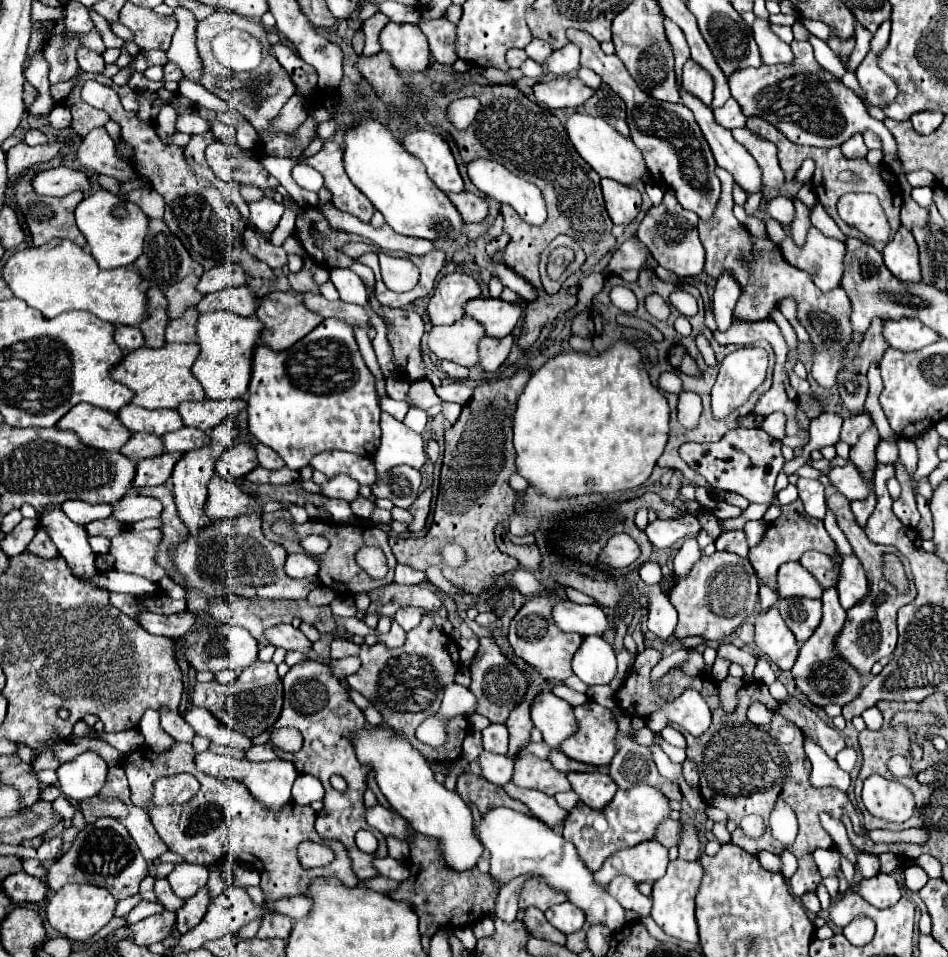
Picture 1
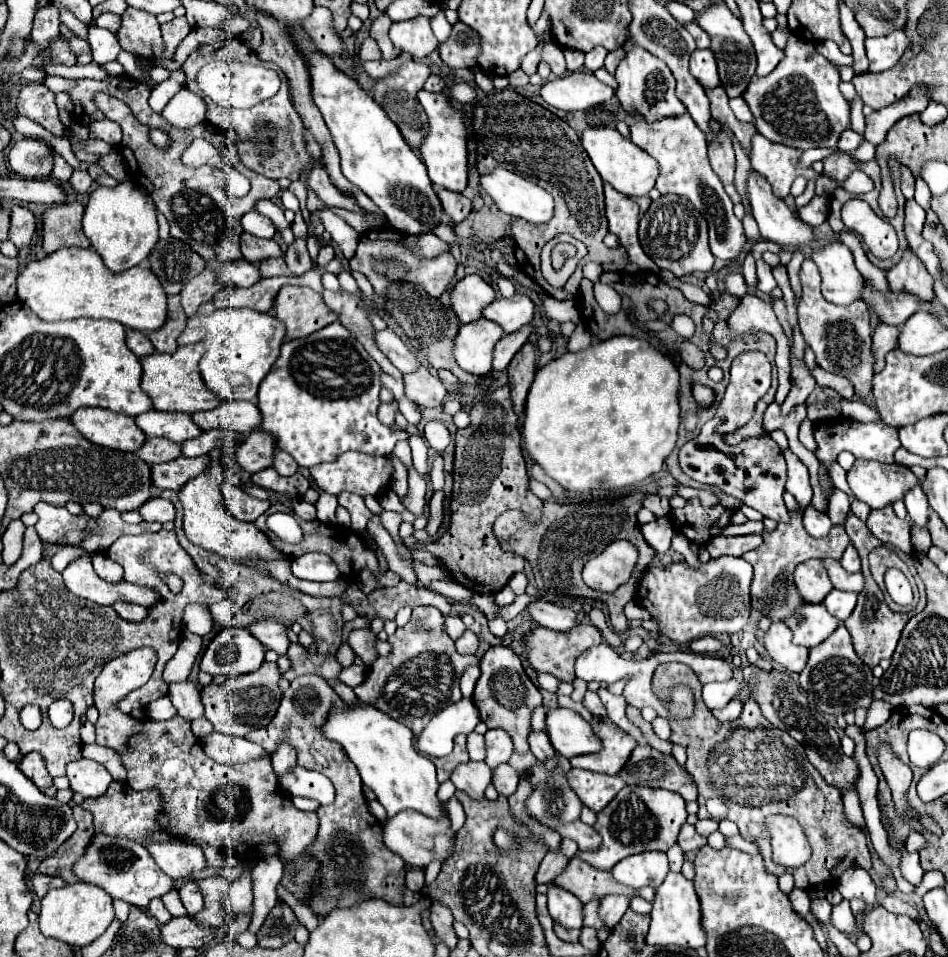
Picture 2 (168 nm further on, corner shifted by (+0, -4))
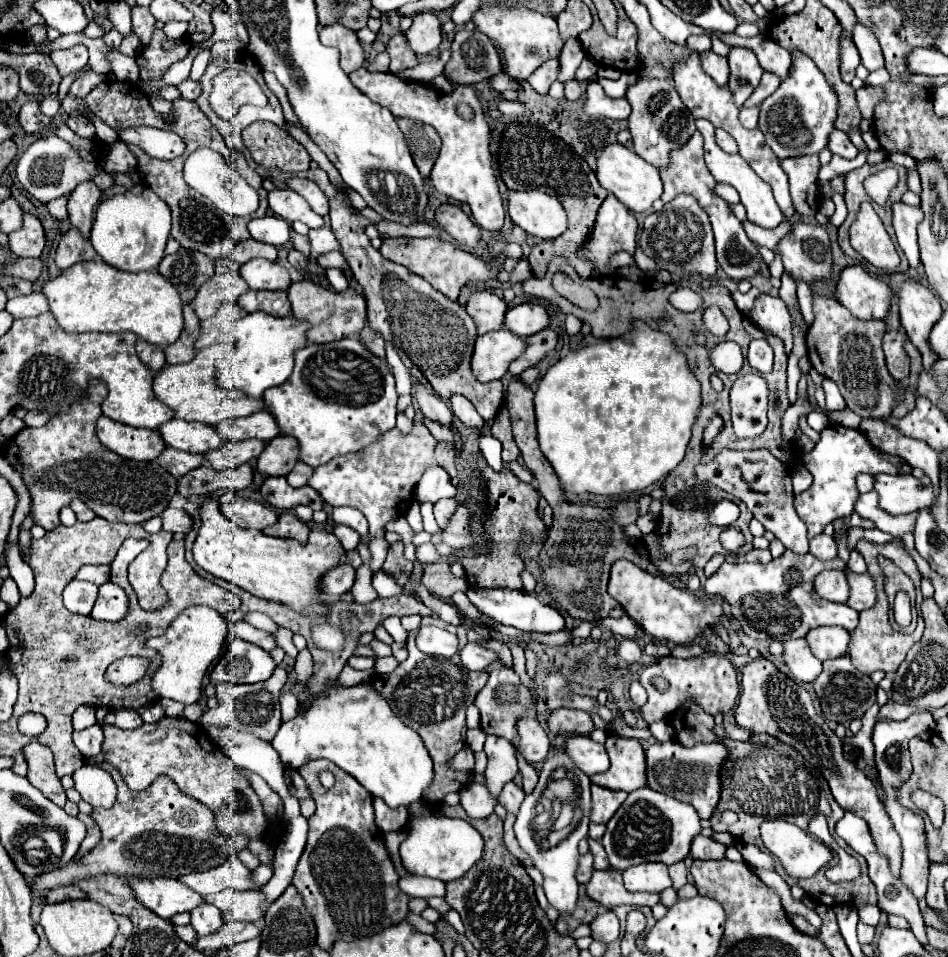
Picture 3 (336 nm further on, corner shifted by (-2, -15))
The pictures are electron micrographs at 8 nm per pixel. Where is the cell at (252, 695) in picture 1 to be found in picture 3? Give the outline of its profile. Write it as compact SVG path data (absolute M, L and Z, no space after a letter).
M276 668L272 678L258 684L216 684L218 710L208 710L202 714L200 722L204 726L228 726L234 730L250 732L262 740L272 740L280 728L280 690L284 688L288 676L284 668Z

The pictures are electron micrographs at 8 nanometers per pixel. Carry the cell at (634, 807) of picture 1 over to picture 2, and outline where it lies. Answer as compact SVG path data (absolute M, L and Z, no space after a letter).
M628 785L614 797L614 801L598 813L594 823L596 833L602 837L602 845L594 851L578 851L576 857L594 865L596 869L610 871L620 859L628 855L636 855L642 851L668 851L678 837L680 827L686 823L686 807L684 799L678 793L666 789L650 789L650 787L636 787Z

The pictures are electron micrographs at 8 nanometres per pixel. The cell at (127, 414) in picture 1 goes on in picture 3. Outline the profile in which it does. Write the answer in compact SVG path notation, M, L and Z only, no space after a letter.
M172 418L158 428L164 442L172 448L192 452L192 454L206 454L214 448L224 444L220 432L216 428L200 424L200 422L186 422L180 418Z

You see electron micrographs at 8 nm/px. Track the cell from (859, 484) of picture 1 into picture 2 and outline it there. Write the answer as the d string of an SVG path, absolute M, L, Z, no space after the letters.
M858 459L858 461L854 461L854 467L848 471L848 485L852 489L852 495L858 501L864 501L870 509L880 509L880 507L886 507L886 505L902 499L904 493L910 487L914 487L916 483L918 483L916 475L908 467L902 467L902 465L884 465L878 461Z

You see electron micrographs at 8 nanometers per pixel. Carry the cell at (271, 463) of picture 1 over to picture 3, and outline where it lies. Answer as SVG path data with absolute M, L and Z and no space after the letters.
M296 462L294 470L286 476L286 480L288 480L290 486L298 488L298 486L304 486L304 484L308 482L308 478L312 476L312 472L314 472L314 470L308 468L308 464L304 464L304 462Z

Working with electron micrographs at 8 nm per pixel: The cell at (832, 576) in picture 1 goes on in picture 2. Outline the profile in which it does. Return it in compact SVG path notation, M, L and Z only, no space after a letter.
M822 559L822 565L826 567L826 573L834 585L834 589L840 589L840 591L856 591L860 593L862 587L864 587L864 577L862 573L846 573L840 565L840 561L836 559Z

